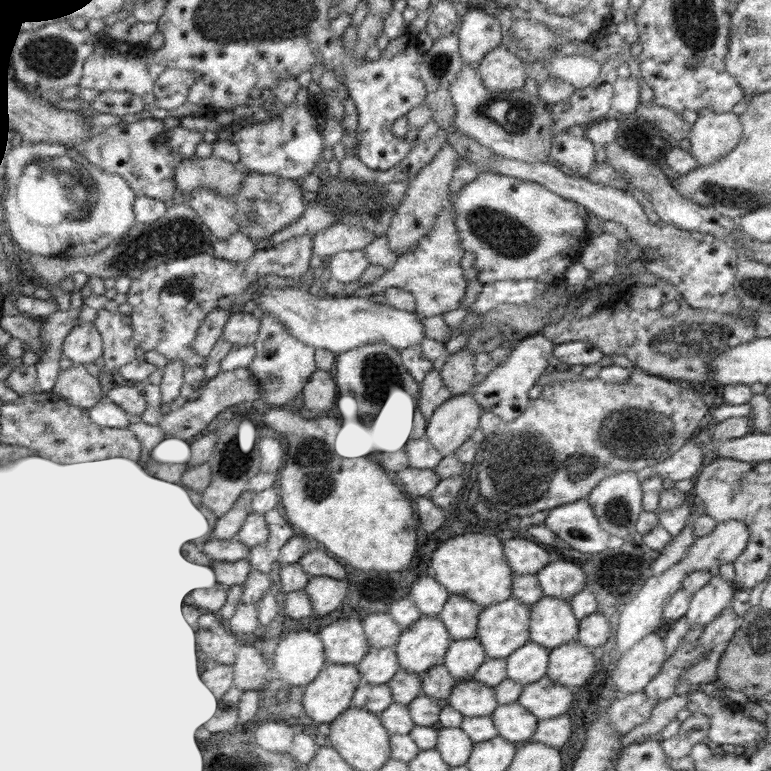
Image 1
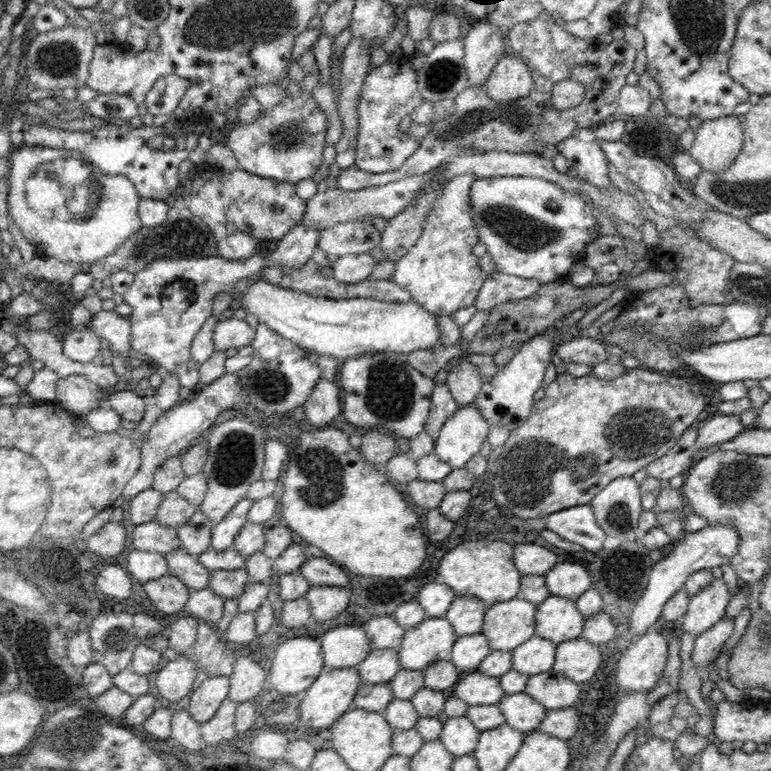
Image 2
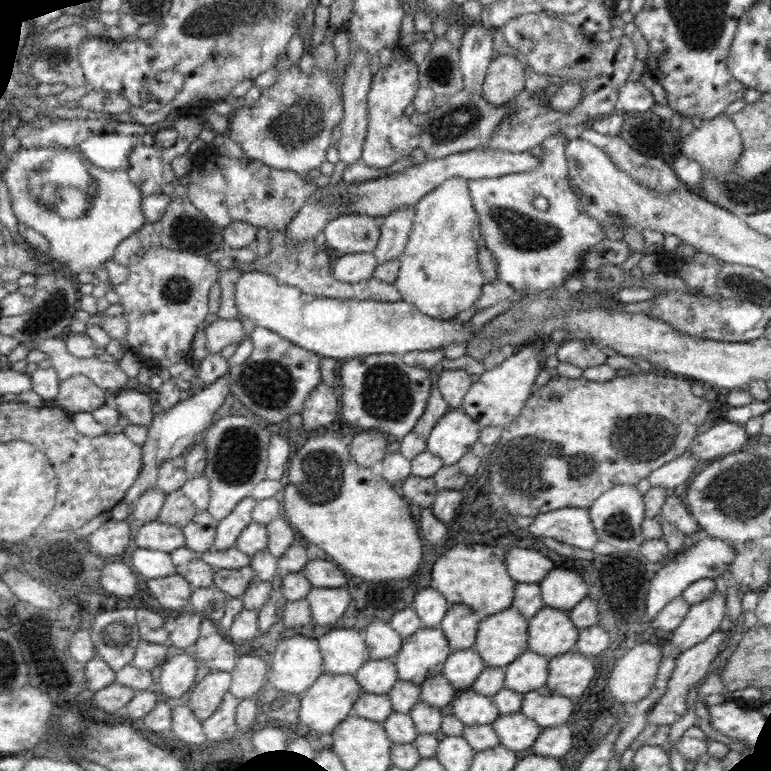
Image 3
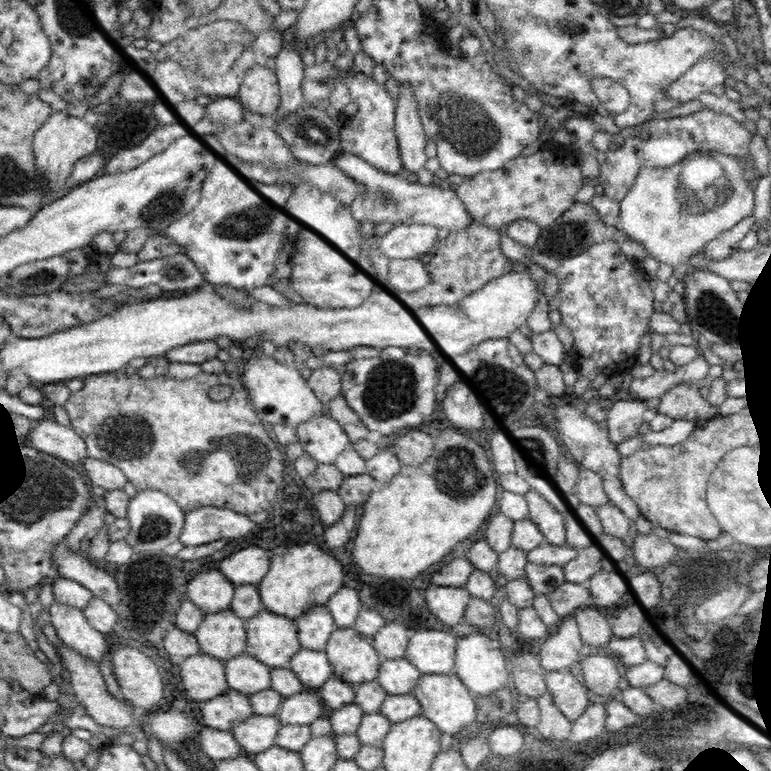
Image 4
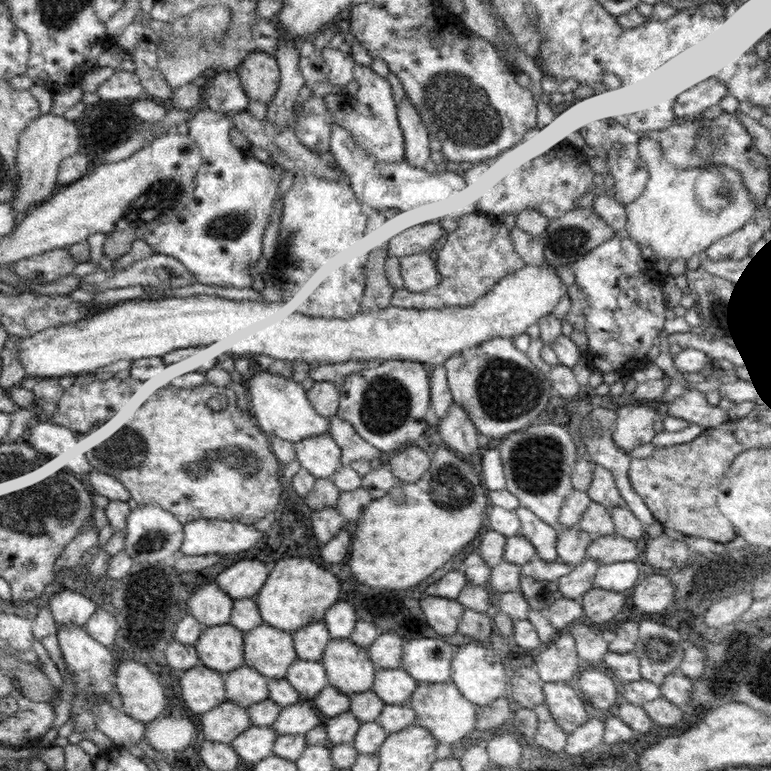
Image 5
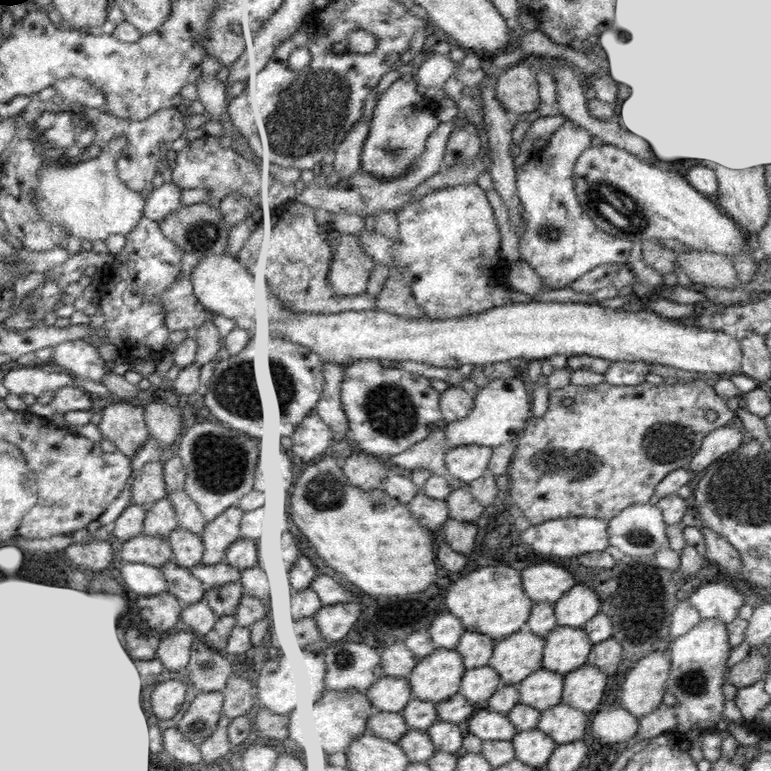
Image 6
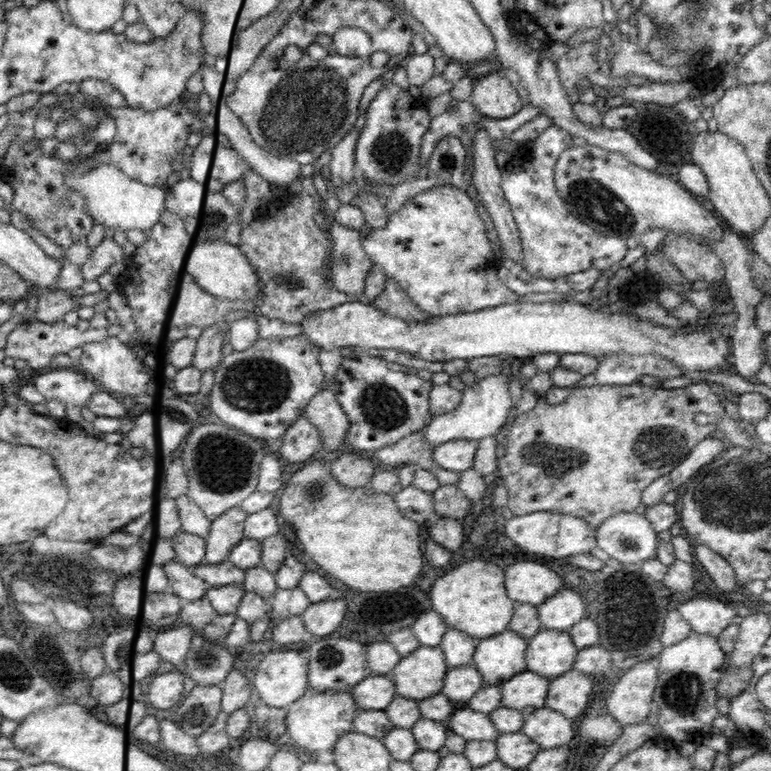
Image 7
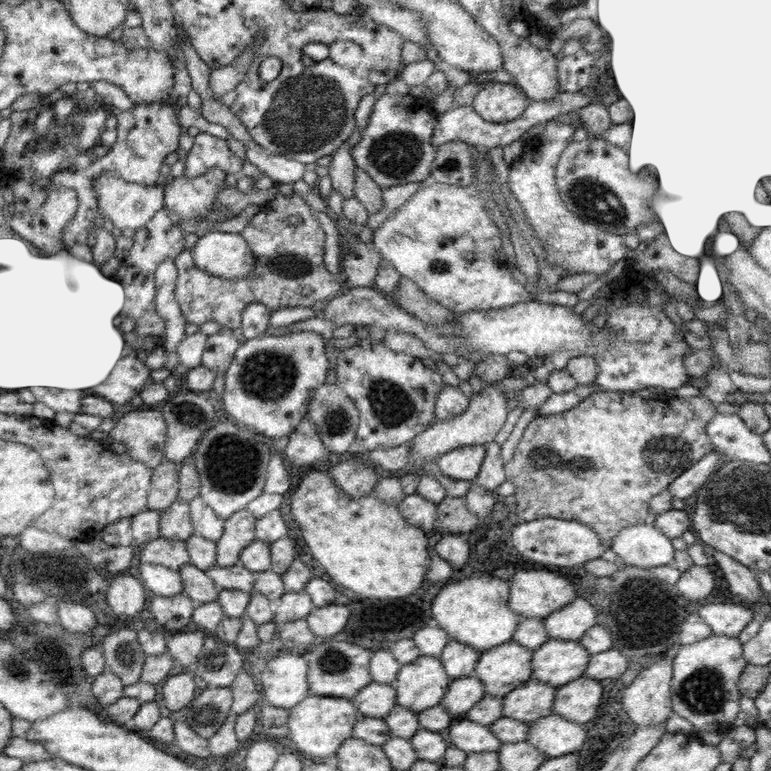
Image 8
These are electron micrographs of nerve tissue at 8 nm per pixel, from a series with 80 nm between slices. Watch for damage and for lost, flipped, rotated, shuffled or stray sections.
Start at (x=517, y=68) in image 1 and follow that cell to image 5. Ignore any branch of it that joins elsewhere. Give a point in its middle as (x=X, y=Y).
(x=259, y=75)

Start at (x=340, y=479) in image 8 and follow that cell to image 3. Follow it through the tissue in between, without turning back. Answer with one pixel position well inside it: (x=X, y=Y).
(x=369, y=447)

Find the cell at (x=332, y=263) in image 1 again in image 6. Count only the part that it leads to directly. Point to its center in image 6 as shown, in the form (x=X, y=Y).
(x=349, y=273)

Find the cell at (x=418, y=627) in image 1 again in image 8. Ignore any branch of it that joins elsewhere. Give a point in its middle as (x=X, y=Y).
(x=421, y=685)

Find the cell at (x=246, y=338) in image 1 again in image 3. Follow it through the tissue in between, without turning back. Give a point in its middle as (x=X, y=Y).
(x=223, y=334)

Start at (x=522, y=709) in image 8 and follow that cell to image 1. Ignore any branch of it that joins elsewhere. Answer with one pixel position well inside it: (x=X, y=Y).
(x=529, y=662)

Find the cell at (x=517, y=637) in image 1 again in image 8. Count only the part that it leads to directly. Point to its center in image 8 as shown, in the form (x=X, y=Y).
(x=505, y=667)

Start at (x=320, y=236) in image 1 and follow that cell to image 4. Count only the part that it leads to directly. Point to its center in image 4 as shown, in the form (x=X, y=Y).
(x=414, y=241)

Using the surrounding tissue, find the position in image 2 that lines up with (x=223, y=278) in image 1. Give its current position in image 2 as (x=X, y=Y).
(x=223, y=282)

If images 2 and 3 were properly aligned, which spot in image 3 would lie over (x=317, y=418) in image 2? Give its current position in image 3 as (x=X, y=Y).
(x=315, y=415)

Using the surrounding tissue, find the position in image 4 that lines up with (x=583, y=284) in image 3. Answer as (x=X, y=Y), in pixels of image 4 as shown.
(x=193, y=278)

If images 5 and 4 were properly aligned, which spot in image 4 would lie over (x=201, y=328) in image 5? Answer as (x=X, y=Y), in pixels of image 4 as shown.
(x=208, y=327)

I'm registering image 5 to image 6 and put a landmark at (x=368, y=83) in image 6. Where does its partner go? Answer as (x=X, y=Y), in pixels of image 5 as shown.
(x=400, y=77)

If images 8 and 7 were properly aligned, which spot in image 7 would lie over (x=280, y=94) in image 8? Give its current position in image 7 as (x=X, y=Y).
(x=283, y=85)

